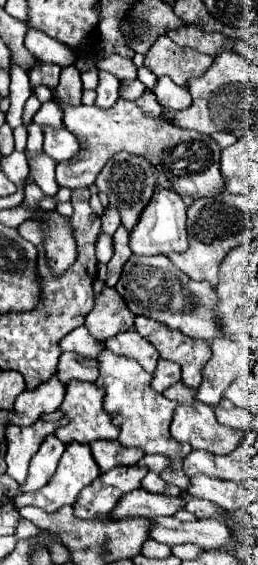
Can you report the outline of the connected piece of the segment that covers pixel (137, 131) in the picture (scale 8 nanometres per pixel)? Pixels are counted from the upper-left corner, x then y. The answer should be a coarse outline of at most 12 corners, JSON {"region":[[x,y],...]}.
{"region":[[52,98],[78,138],[56,182],[94,184],[120,150],[150,160],[180,196],[224,188],[212,136],[146,116]]}

